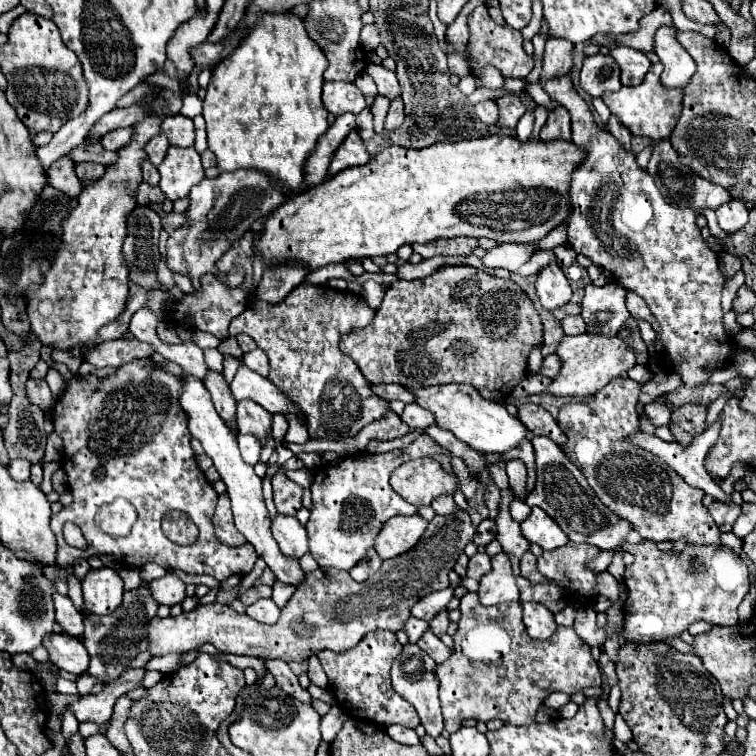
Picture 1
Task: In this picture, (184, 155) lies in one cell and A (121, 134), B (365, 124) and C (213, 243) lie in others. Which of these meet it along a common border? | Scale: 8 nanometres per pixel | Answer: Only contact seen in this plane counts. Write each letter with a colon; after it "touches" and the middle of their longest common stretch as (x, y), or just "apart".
A: apart
B: apart
C: touches (193, 186)

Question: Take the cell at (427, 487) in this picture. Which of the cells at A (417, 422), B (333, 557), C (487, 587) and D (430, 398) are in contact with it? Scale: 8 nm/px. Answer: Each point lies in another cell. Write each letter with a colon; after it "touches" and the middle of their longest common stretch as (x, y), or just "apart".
A: apart
B: touches (395, 490)
C: apart
D: apart

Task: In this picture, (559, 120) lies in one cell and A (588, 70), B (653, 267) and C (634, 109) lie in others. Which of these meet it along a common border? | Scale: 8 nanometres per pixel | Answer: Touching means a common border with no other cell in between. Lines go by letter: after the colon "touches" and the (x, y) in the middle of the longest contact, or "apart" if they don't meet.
A: apart
B: touches (570, 119)
C: apart

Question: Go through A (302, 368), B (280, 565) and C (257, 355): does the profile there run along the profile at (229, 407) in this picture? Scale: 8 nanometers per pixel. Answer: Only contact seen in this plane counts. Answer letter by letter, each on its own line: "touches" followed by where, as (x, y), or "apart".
A: apart
B: touches (216, 409)
C: apart

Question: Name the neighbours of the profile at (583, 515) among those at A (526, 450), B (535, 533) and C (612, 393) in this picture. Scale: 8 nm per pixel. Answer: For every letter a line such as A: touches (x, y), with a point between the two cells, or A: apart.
A: touches (535, 466)
B: touches (553, 519)
C: touches (594, 491)

